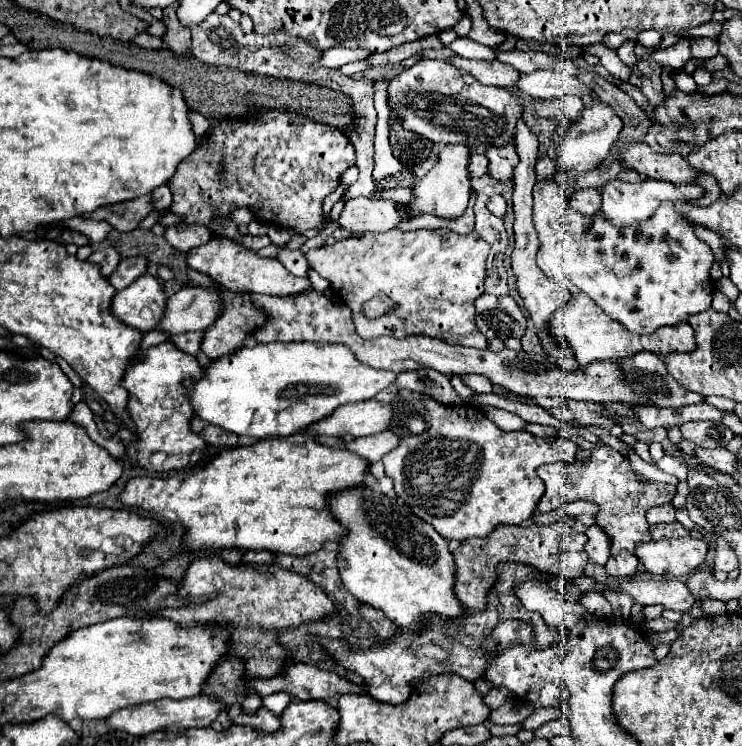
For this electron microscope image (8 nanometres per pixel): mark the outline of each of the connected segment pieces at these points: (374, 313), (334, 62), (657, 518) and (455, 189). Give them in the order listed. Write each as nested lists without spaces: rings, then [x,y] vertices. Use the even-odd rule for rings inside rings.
[[[379,294],[375,296],[373,300],[369,300],[365,306],[363,306],[363,312],[367,318],[379,318],[383,314],[387,314],[387,310],[393,308],[391,306],[391,298],[387,298],[385,294]]]
[[[329,48],[323,52],[323,58],[321,58],[321,64],[323,66],[329,66],[329,68],[339,68],[343,64],[349,64],[349,62],[355,62],[355,60],[367,60],[371,56],[369,50],[363,50],[363,48]]]
[[[671,504],[651,508],[651,512],[647,512],[647,522],[651,526],[661,524],[661,522],[675,522],[675,508]]]
[[[447,144],[439,152],[437,164],[415,186],[415,200],[409,202],[411,208],[423,214],[435,214],[447,220],[461,216],[469,204],[469,194],[471,194],[471,176],[467,170],[469,154],[471,154],[471,148],[465,144]]]

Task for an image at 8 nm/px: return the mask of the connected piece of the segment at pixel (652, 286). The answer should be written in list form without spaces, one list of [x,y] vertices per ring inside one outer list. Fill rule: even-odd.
[[[551,178],[537,180],[533,186],[533,220],[571,220],[571,224],[535,224],[541,242],[537,252],[539,268],[549,278],[555,276],[571,280],[581,292],[591,296],[603,308],[603,312],[607,312],[613,320],[619,320],[635,334],[651,334],[659,326],[685,322],[689,316],[711,308],[715,284],[711,282],[709,270],[715,256],[711,248],[695,236],[687,218],[677,214],[671,202],[663,202],[651,220],[643,220],[633,226],[615,226],[599,214],[581,216],[579,212],[573,212],[565,192],[559,188],[557,180]]]

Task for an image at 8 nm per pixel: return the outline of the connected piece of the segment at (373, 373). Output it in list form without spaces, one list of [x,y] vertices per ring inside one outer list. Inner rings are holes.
[[[271,342],[271,344],[251,344],[229,356],[213,360],[205,366],[203,378],[199,382],[185,382],[189,388],[189,400],[195,408],[195,416],[201,420],[235,432],[241,438],[275,438],[291,436],[307,430],[311,424],[327,418],[335,408],[375,398],[377,392],[385,390],[397,380],[395,372],[375,370],[361,364],[355,354],[345,344],[327,342]]]

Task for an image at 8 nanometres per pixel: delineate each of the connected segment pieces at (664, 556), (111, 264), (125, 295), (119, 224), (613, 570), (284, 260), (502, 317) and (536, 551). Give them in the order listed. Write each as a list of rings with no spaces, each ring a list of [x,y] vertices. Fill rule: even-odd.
[[[663,538],[639,544],[637,558],[651,574],[679,578],[695,572],[703,564],[707,550],[709,544],[701,538]]]
[[[103,248],[103,250],[93,252],[89,256],[89,262],[95,262],[95,264],[101,266],[103,276],[111,276],[111,272],[117,268],[119,260],[121,260],[121,256],[119,256],[119,252],[115,248]]]
[[[151,274],[139,276],[131,286],[119,290],[113,298],[113,314],[141,332],[153,330],[167,306],[163,284]]]
[[[141,196],[139,200],[129,200],[129,202],[123,202],[123,204],[113,204],[113,206],[107,206],[107,208],[99,208],[99,210],[87,214],[87,218],[105,220],[121,232],[131,232],[139,226],[139,222],[151,210],[153,210],[151,196]]]
[[[621,552],[621,554],[609,557],[605,569],[612,577],[633,576],[637,572],[637,560],[631,554]]]
[[[283,246],[277,254],[277,260],[281,260],[281,264],[295,276],[307,276],[309,270],[309,262],[305,260],[303,252],[299,250],[289,250],[287,246]]]
[[[483,294],[475,302],[475,322],[487,340],[521,338],[525,334],[525,314],[511,296]]]
[[[579,500],[579,502],[567,504],[559,512],[549,512],[549,514],[535,516],[535,520],[539,524],[497,528],[495,532],[491,532],[491,536],[487,536],[487,540],[465,540],[465,542],[461,542],[459,550],[453,552],[455,566],[457,566],[455,568],[457,598],[469,610],[485,610],[487,608],[487,594],[497,582],[497,566],[501,562],[527,562],[527,564],[531,564],[539,570],[551,572],[551,574],[561,576],[569,582],[583,576],[583,570],[589,562],[589,558],[584,551],[587,536],[578,536],[579,534],[576,532],[585,532],[589,526],[593,526],[597,512],[599,512],[599,506],[595,502]],[[565,514],[575,518],[575,532],[569,526],[571,520],[563,518]]]

